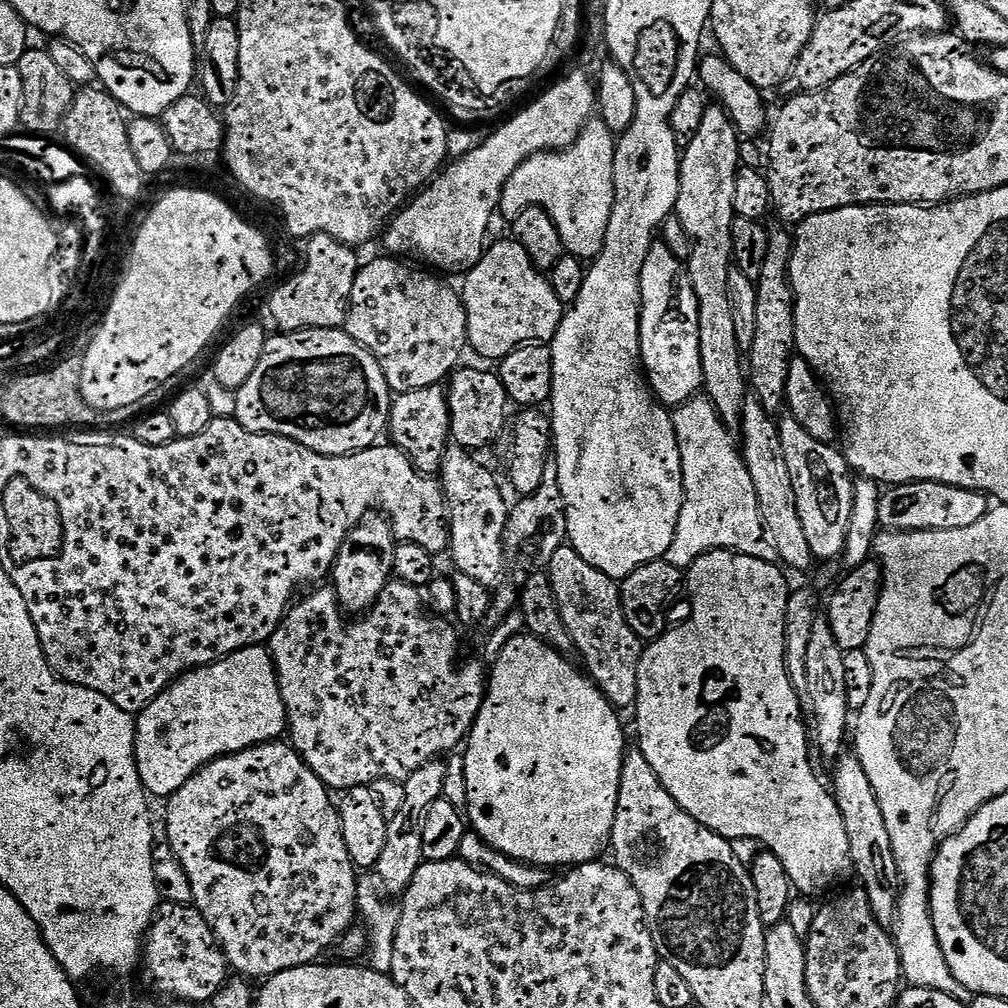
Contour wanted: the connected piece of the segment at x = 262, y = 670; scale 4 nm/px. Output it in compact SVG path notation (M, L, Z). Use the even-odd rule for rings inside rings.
M267 647L243 648L237 652L185 672L173 680L154 702L150 702L135 717L136 721L136 765L140 781L149 797L173 796L184 783L201 768L221 756L230 756L254 748L257 744L271 744L285 735L288 727L286 706L276 677L276 667Z

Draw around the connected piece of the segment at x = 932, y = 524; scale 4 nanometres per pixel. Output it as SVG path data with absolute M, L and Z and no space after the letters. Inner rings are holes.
M915 480L909 484L894 484L881 491L878 502L880 528L890 532L933 532L962 530L986 518L990 510L989 497L978 490L950 486L946 482Z

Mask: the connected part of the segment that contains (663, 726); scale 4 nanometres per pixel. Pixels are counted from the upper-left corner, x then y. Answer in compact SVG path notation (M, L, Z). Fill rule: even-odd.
M721 550L719 552L707 552L702 554L694 563L691 568L686 572L686 588L692 591L692 613L688 616L688 621L685 624L669 627L668 631L664 635L657 638L657 640L651 641L645 647L644 652L640 655L640 665L638 666L638 698L634 705L634 713L636 712L636 736L638 741L638 747L640 753L646 758L646 762L650 762L650 766L654 770L654 774L658 774L660 784L666 789L669 794L674 798L674 802L678 802L678 806L682 806L684 812L688 812L693 818L697 820L702 826L706 826L711 832L716 832L718 835L723 836L725 840L729 842L737 842L736 840L761 840L763 847L774 853L778 859L781 860L782 866L786 866L786 874L790 874L790 882L793 889L797 893L803 894L808 898L816 898L819 892L824 892L827 888L835 886L839 880L844 880L849 875L853 875L854 869L852 867L852 859L850 858L850 838L846 834L846 826L842 826L842 814L838 810L836 805L836 797L826 787L822 781L816 777L816 772L812 769L812 760L808 757L808 748L810 752L810 728L807 723L804 724L800 721L800 704L802 708L802 696L797 692L796 687L792 684L790 674L786 670L786 658L784 657L784 627L786 626L786 602L790 595L790 587L784 581L784 576L779 572L781 569L777 567L775 563L761 560L758 556L744 556L741 552L733 552L731 550Z

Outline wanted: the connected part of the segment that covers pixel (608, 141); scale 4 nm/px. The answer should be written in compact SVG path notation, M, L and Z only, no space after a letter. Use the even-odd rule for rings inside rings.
M592 118L585 124L578 138L559 152L539 152L531 156L506 182L500 195L499 215L511 222L522 210L527 208L544 208L550 218L554 218L554 226L558 226L558 234L562 234L564 251L569 256L591 262L595 260L606 242L606 226L610 226L610 214L614 210L614 162L616 161L617 137L598 118Z

